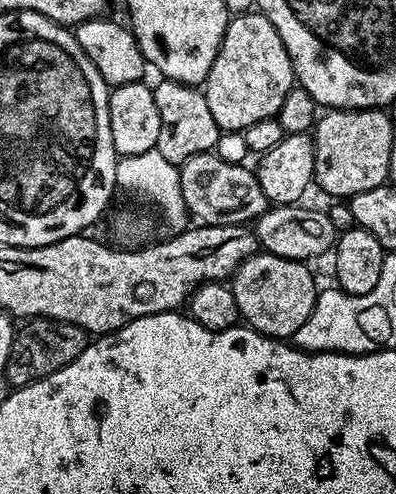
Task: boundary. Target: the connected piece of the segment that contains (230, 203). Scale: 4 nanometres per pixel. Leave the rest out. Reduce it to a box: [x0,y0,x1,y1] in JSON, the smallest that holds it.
[180,153,270,226]

